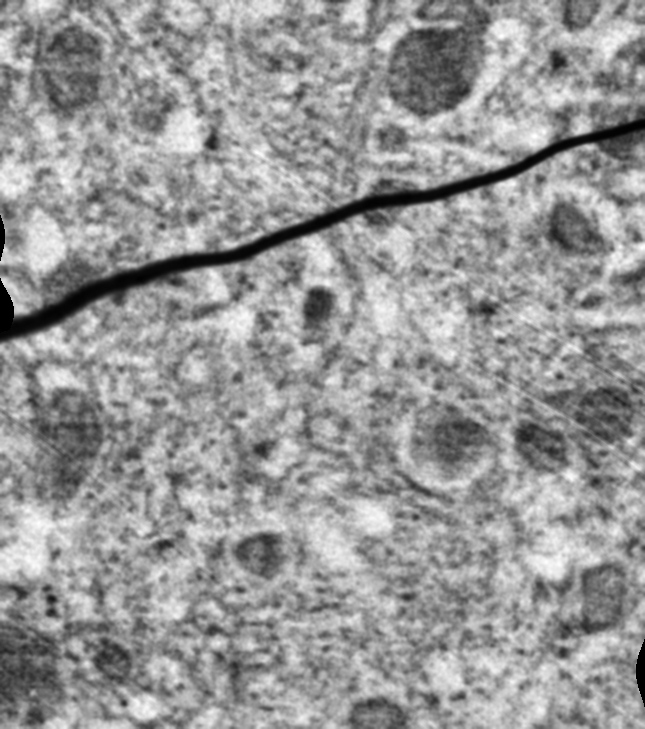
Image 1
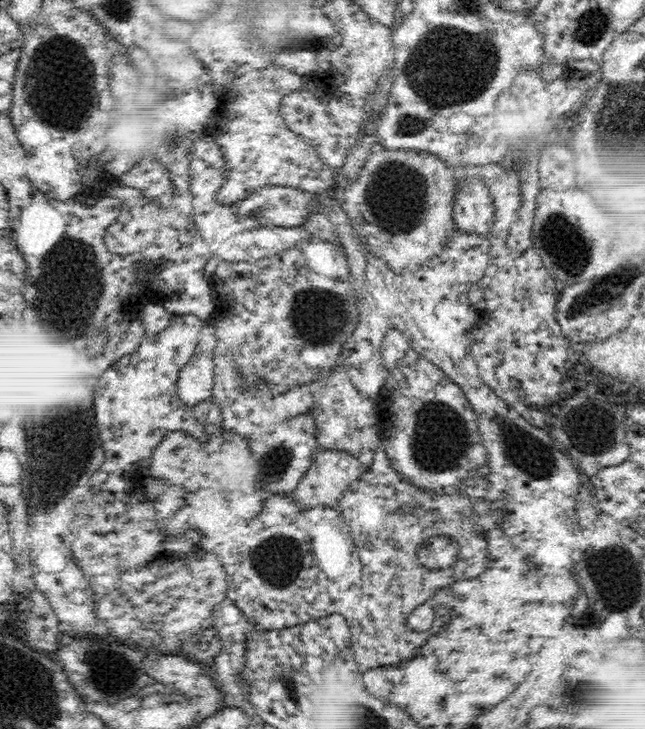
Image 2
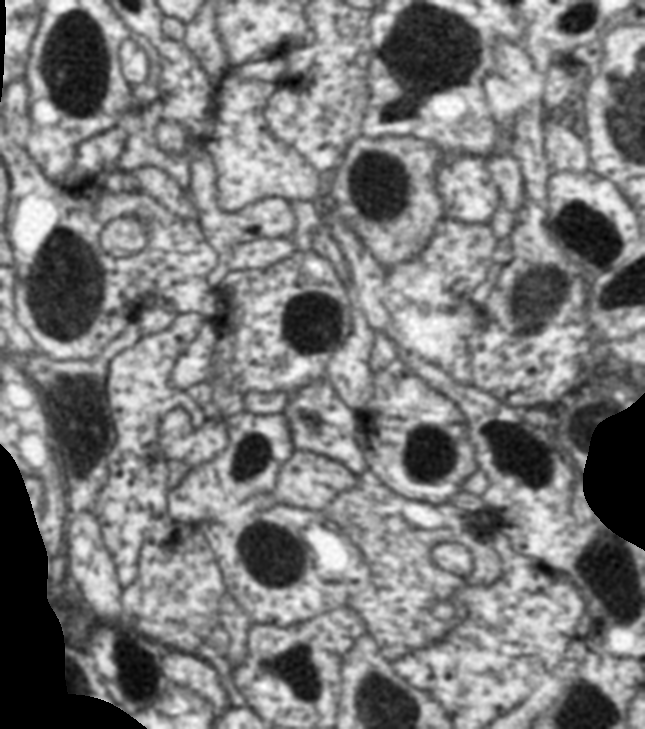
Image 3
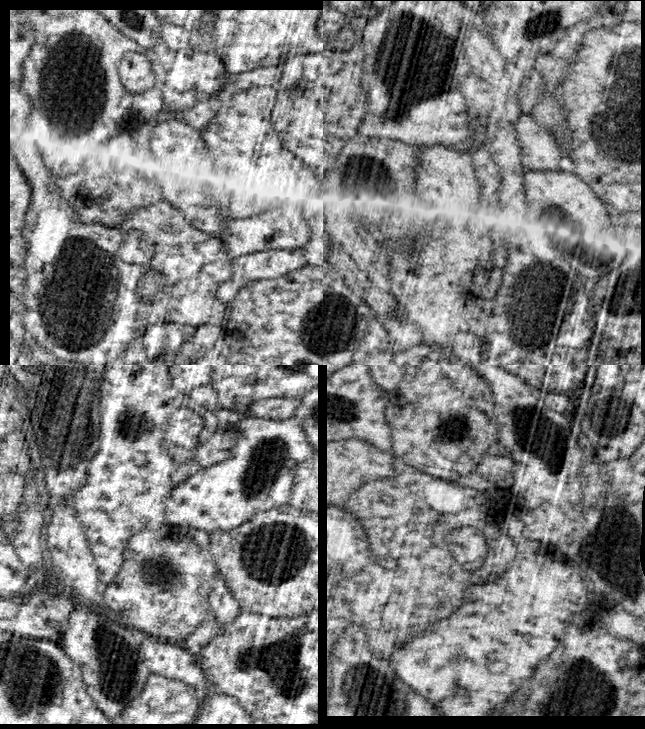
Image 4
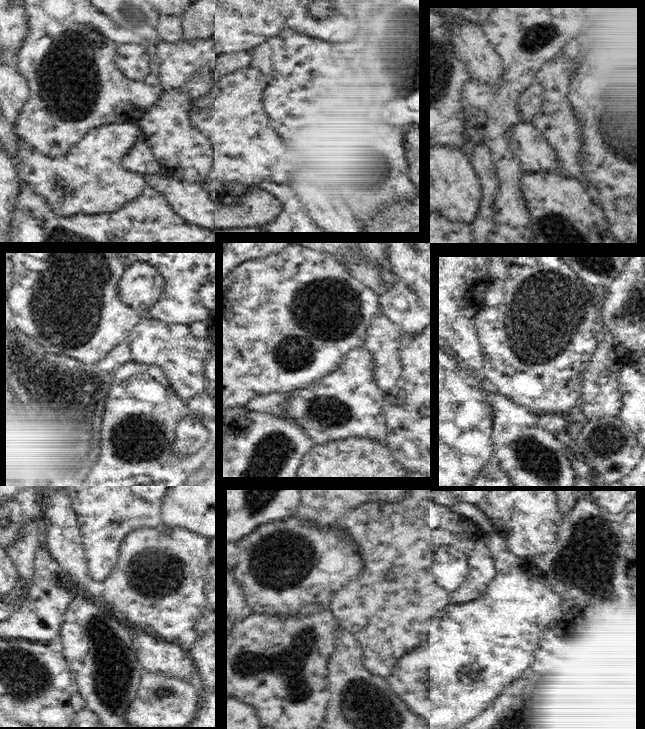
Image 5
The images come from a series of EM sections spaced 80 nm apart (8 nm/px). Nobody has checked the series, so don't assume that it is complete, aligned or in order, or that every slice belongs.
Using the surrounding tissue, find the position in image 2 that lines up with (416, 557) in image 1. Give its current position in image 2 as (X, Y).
(402, 559)

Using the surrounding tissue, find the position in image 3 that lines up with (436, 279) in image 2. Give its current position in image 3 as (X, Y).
(432, 284)

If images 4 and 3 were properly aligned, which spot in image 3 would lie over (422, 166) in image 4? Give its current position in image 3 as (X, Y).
(432, 160)

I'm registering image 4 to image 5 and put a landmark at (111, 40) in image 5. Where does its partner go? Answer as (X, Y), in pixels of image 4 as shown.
(114, 49)

